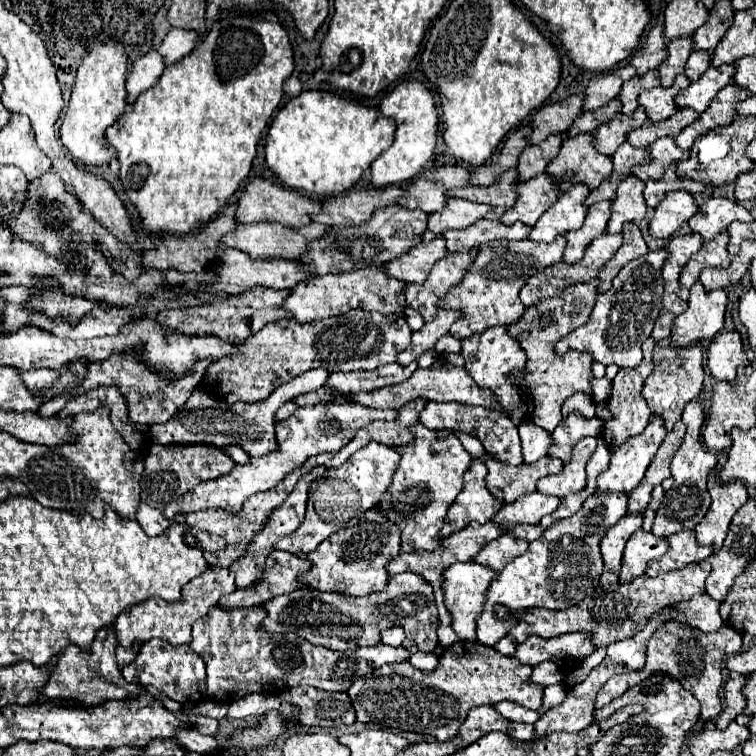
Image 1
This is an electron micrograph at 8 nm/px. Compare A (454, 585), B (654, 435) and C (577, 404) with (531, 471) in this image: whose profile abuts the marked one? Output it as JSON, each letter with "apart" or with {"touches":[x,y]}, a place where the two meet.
{"A":"apart","B":"apart","C":"apart"}

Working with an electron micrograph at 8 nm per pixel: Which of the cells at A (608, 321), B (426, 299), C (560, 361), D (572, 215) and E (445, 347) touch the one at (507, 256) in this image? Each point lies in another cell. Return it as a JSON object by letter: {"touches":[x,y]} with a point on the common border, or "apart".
{"A":"apart","B":{"touches":[460,278]},"C":{"touches":[517,319]},"D":{"touches":[544,242]},"E":{"touches":[454,337]}}

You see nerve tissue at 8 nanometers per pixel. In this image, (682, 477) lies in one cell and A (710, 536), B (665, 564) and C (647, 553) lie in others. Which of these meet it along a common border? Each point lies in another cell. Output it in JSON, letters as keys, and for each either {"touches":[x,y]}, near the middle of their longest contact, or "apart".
{"A":{"touches":[710,500]},"B":{"touches":[680,531]},"C":{"touches":[657,536]}}

